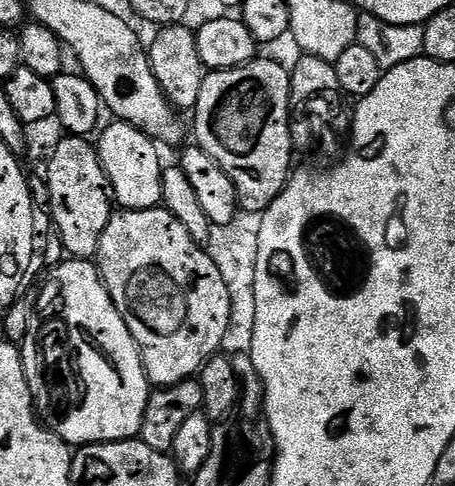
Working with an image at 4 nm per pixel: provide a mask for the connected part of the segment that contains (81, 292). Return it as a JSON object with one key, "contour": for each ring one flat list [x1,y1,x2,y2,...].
{"contour":[[65,259,55,265,54,279,64,283,64,300,68,303,76,348,80,348,80,372,88,384,88,400,80,412,72,412,72,420,64,424,64,443,69,446,111,444,113,440,139,437,142,414,150,395,144,359,134,342,118,306,108,293,100,269,92,260]]}

